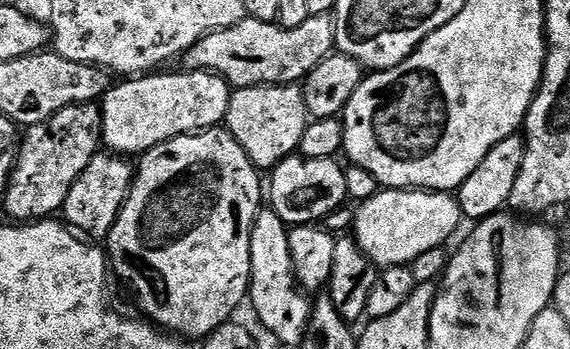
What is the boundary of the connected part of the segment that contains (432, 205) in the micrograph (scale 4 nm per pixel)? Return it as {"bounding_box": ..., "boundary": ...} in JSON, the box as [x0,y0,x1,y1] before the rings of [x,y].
{"bounding_box":[354,189,462,266],"boundary":[[[390,189],[376,193],[374,199],[359,202],[354,236],[373,265],[411,266],[418,255],[441,248],[462,222],[459,200],[448,191]]]}

